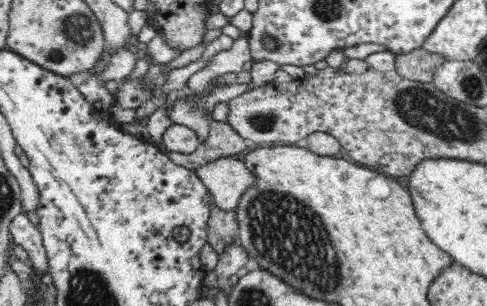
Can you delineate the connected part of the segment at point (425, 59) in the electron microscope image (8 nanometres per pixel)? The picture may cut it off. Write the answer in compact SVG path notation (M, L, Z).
M421 47L407 54L395 54L394 70L403 79L431 84L434 68L443 61L441 55L429 53Z

